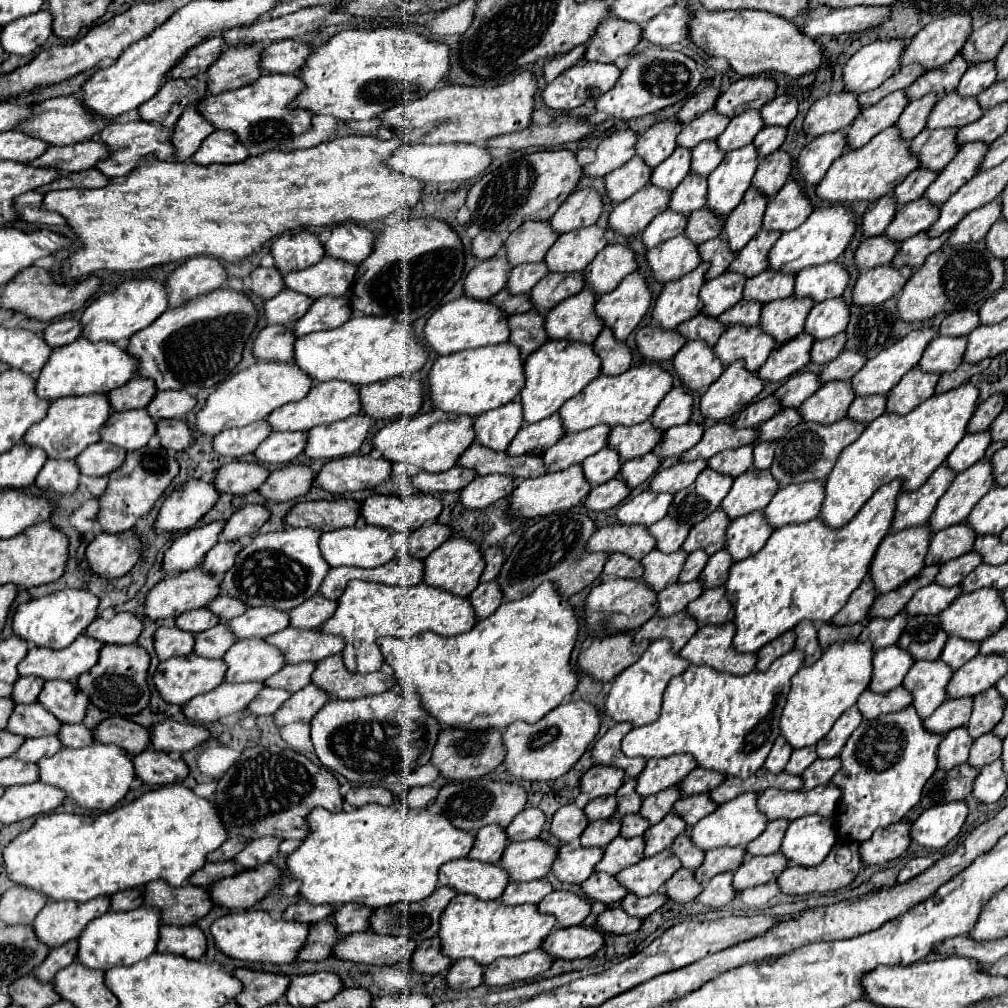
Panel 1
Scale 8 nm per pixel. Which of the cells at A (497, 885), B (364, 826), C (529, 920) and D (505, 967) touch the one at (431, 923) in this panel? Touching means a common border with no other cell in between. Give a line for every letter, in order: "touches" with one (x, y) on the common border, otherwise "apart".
A: touches (448, 886)
B: touches (406, 902)
C: touches (441, 912)
D: apart

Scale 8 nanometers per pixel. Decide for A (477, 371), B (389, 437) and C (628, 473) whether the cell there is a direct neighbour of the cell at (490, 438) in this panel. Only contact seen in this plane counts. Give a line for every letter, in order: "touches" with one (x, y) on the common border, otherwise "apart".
A: touches (494, 408)
B: touches (473, 430)
C: apart

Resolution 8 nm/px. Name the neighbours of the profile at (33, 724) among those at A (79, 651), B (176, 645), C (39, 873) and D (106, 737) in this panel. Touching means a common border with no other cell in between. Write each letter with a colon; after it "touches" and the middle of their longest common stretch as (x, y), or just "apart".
A: apart
B: apart
C: apart
D: apart

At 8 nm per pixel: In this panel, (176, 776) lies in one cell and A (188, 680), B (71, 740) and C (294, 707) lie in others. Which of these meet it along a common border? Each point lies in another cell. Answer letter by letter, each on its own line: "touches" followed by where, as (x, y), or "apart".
A: apart
B: apart
C: apart

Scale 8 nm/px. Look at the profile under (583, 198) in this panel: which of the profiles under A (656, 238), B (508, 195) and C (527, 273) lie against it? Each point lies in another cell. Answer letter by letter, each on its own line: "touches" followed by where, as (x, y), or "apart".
A: apart
B: touches (561, 204)
C: apart

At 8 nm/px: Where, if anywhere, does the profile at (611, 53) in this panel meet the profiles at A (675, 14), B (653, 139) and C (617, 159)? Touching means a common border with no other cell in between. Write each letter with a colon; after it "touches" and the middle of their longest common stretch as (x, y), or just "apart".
A: touches (641, 32)
B: apart
C: apart

